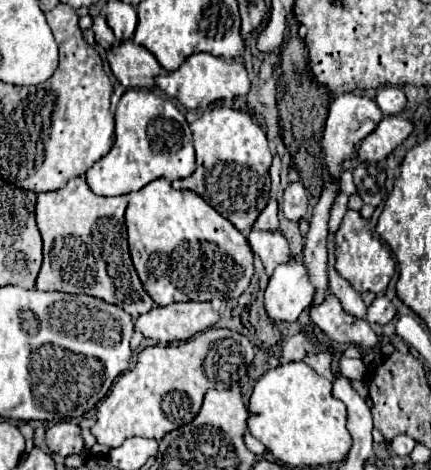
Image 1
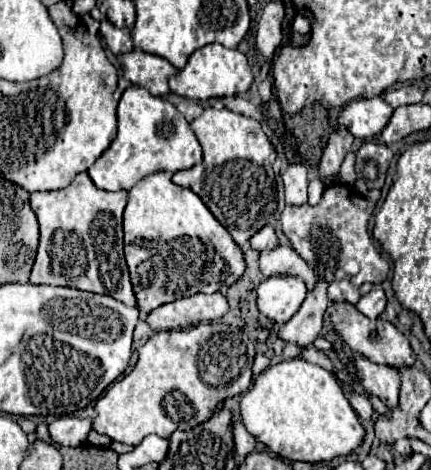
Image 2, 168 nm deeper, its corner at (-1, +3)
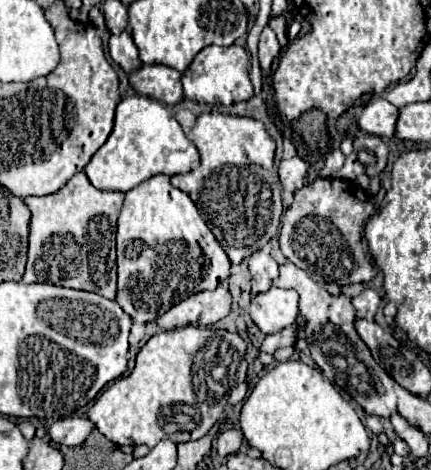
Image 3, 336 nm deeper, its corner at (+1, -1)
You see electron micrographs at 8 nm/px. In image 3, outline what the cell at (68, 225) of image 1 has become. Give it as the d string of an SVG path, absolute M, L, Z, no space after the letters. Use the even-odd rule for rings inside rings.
M76 173L60 191L44 197L26 197L32 219L30 219L30 245L28 245L28 263L22 277L24 283L52 283L70 289L94 291L102 297L116 297L116 219L122 209L124 193L118 191L100 191L96 189L86 173Z

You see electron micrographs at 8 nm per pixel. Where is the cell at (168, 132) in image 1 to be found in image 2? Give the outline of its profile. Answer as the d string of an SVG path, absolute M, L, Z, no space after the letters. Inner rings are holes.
M128 87L117 107L117 135L112 145L88 169L98 189L122 191L132 189L146 175L190 169L202 161L202 147L178 109L162 97L150 95L144 87Z

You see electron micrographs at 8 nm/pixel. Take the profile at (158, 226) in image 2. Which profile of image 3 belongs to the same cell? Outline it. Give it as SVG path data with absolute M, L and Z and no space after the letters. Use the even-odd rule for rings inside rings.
M154 175L126 193L116 231L116 265L118 265L118 291L116 303L130 315L134 323L150 323L156 317L164 315L170 307L184 301L186 297L204 291L216 289L222 279L230 275L230 261L216 243L208 225L200 219L196 205L188 195L176 187L172 187L168 175Z

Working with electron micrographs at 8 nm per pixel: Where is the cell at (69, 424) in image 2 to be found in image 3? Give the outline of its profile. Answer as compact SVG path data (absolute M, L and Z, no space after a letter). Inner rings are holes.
M64 417L50 425L48 435L56 445L82 445L92 433L94 423L88 417Z

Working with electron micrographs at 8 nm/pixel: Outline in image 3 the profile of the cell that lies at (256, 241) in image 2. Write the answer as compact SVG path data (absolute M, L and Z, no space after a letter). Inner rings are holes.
M258 251L256 255L252 255L248 263L252 273L252 297L254 297L272 287L272 281L278 277L278 263L266 251Z

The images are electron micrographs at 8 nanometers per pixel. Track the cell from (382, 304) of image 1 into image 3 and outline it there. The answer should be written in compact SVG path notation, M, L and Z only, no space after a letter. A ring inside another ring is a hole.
M364 289L360 295L356 295L352 299L352 305L356 309L356 315L360 319L368 319L368 321L374 321L374 315L380 307L380 295L372 289Z

